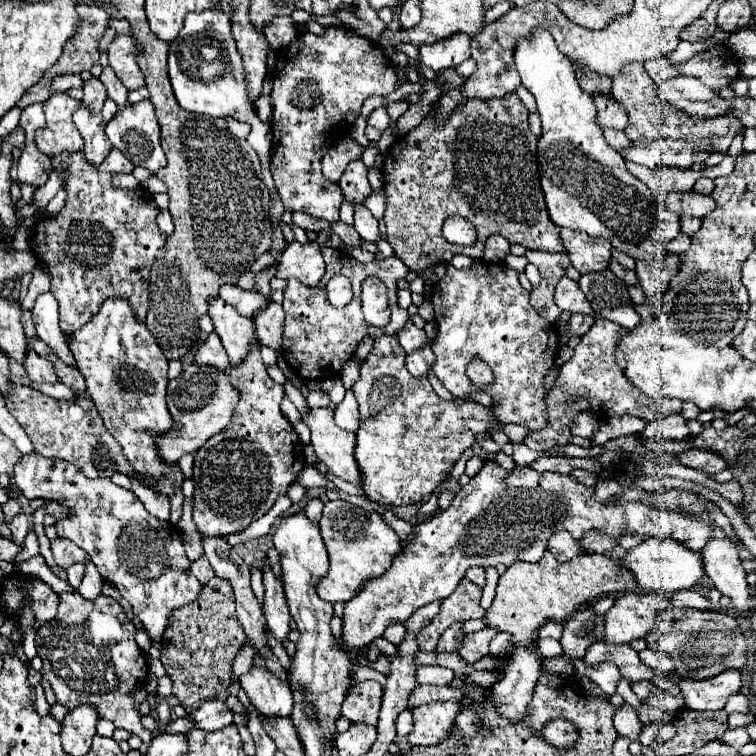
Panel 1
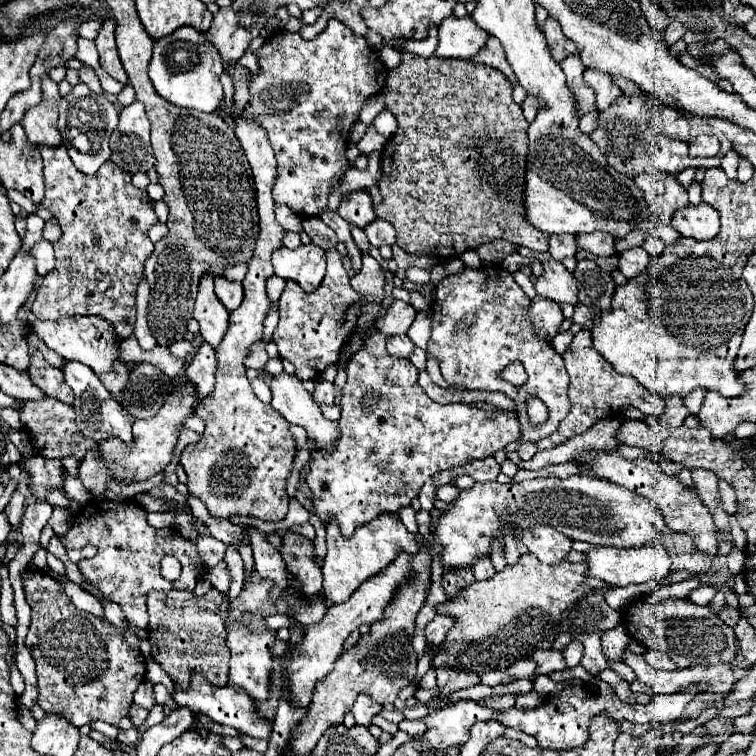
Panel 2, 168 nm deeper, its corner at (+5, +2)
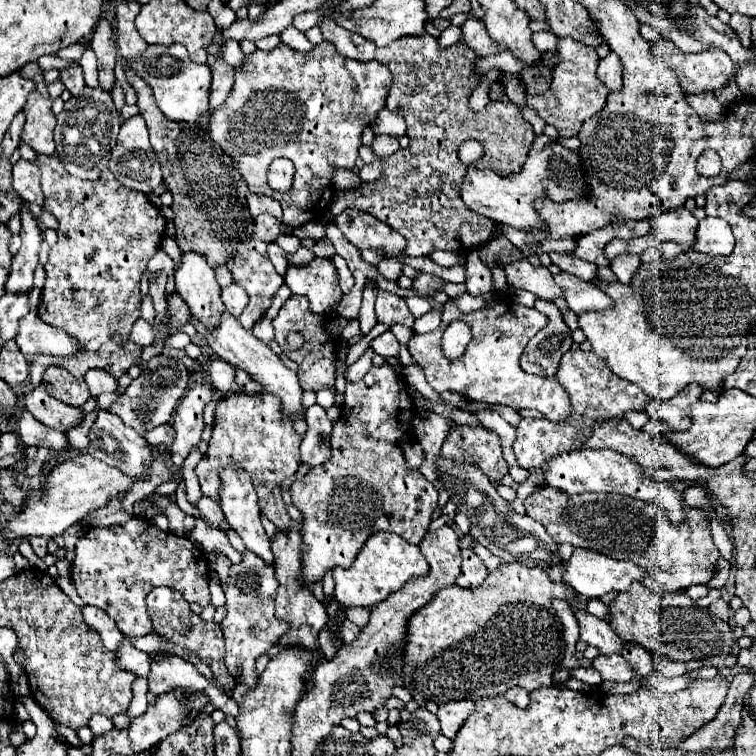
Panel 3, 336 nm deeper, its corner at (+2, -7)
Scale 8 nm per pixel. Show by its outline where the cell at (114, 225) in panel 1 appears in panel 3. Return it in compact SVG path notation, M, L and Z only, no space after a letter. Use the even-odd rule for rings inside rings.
M57 153L37 155L37 165L41 169L41 189L45 195L43 209L53 213L59 221L59 229L57 229L59 241L55 247L51 247L49 261L45 263L47 283L43 287L41 303L37 311L45 323L57 325L65 329L67 333L71 333L73 337L77 337L81 341L81 351L77 353L77 357L69 361L35 361L33 359L31 383L39 383L39 375L49 365L65 367L75 377L83 377L87 369L101 367L111 371L115 379L119 379L141 357L141 347L129 341L129 333L135 319L141 317L141 293L139 293L141 273L145 271L147 261L155 255L157 247L161 245L165 237L167 221L145 193L137 193L135 189L121 185L109 169L105 169L97 181L81 181L67 173ZM115 335L121 335L123 343L117 343L113 339Z

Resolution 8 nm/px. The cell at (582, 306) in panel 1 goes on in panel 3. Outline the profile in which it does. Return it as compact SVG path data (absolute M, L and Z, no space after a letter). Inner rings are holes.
M513 261L505 267L505 275L511 287L519 287L535 293L539 299L555 301L557 297L565 297L561 287L555 283L551 271L547 267L535 267L527 261Z

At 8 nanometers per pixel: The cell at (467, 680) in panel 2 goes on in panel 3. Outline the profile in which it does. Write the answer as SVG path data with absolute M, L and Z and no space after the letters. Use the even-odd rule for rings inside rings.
M461 699L461 701L449 701L439 705L437 711L437 719L441 723L441 733L449 739L455 737L457 729L463 725L465 717L469 717L469 713L473 713L473 699Z

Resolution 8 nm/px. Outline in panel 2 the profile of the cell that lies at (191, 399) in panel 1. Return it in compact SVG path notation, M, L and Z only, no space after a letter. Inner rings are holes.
M184 376L178 378L176 388L166 396L160 412L150 420L136 420L134 422L134 440L132 444L124 444L122 440L106 440L98 442L98 452L88 452L84 460L78 464L78 478L84 484L86 490L90 490L94 496L104 496L106 484L110 480L118 480L122 484L130 482L144 482L150 476L162 472L166 464L174 456L174 446L180 436L180 424L184 418L194 414L196 406L196 392L190 382L186 382Z

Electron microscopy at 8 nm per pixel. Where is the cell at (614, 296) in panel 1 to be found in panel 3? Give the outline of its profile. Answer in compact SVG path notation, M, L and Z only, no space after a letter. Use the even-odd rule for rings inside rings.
M559 273L555 281L565 291L567 305L575 315L581 315L585 311L603 311L615 305L613 299L603 293L603 289L599 289L593 281L583 281L571 273Z

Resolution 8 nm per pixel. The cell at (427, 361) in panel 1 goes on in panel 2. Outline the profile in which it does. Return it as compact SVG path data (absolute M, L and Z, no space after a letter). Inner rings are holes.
M402 334L402 336L390 336L386 338L386 348L392 356L398 356L398 358L408 358L414 350L414 342Z

